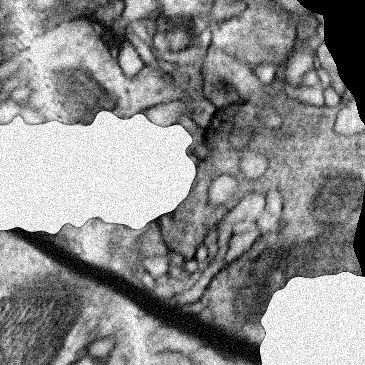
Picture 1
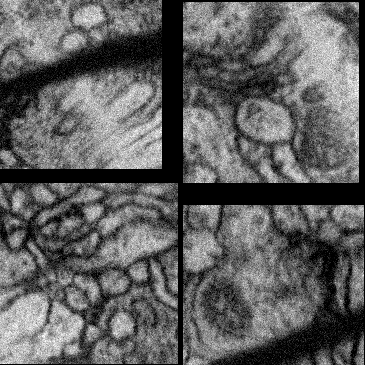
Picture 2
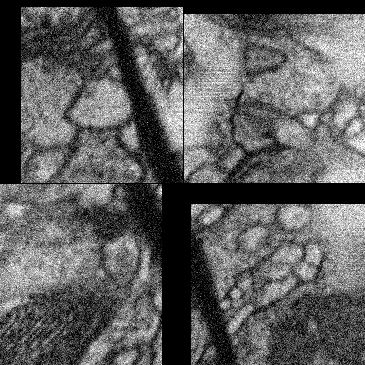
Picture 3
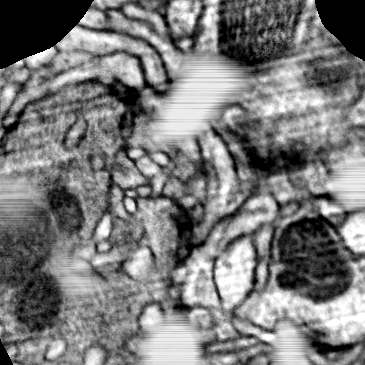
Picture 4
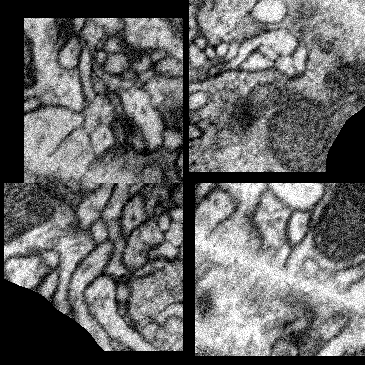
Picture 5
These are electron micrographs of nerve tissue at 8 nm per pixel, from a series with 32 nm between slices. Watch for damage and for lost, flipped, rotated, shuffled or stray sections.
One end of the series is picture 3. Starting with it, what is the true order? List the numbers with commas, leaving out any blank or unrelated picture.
3, 1, 5, 4, 2

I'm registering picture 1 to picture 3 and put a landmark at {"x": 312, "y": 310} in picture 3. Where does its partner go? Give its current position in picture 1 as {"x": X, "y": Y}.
{"x": 276, "y": 260}

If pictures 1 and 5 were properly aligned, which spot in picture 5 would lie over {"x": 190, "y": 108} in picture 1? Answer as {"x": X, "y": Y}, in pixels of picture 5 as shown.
{"x": 94, "y": 128}

